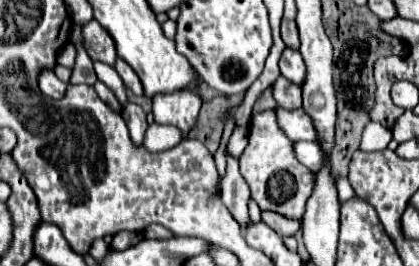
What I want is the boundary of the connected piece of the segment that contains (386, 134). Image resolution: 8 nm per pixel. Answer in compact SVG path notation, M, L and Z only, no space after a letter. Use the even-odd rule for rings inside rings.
M369 123L363 131L363 141L361 141L361 149L363 151L379 151L385 149L391 141L391 131L387 127L383 127L381 123Z

